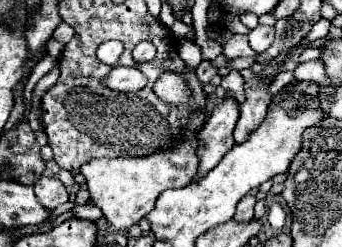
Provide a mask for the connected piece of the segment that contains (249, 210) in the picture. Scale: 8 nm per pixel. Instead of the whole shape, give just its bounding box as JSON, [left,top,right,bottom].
[235,195,255,221]

